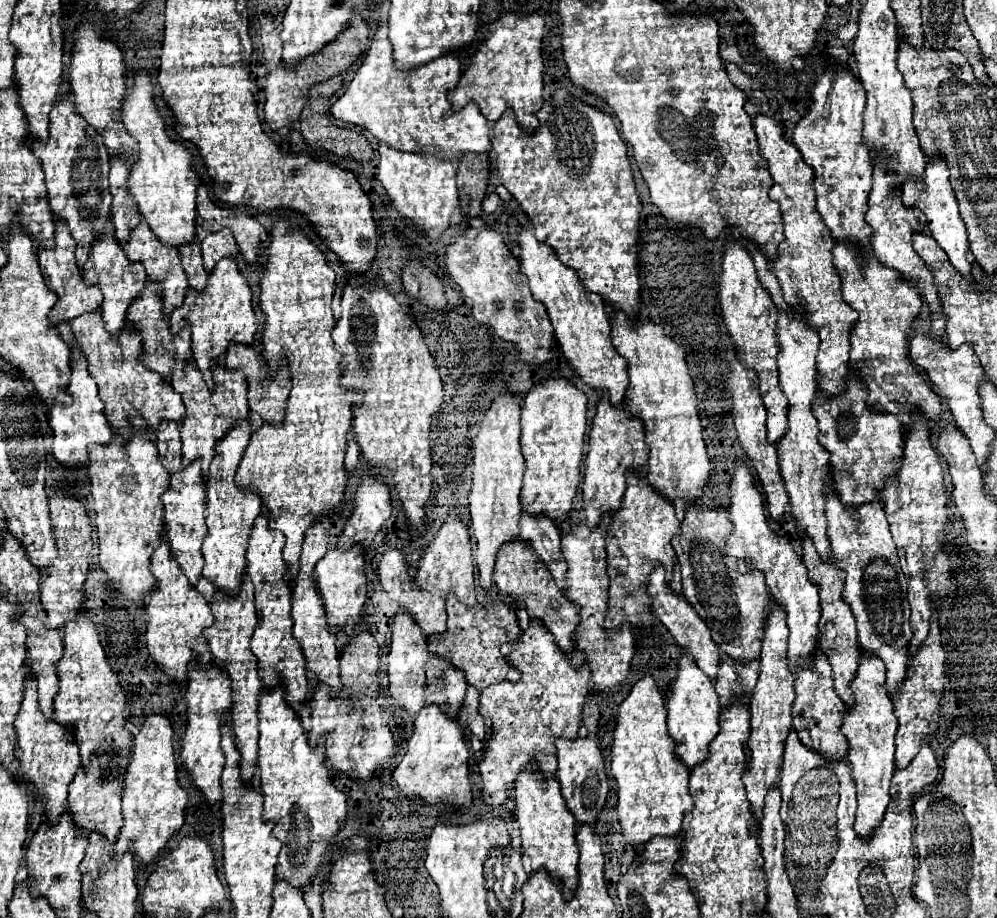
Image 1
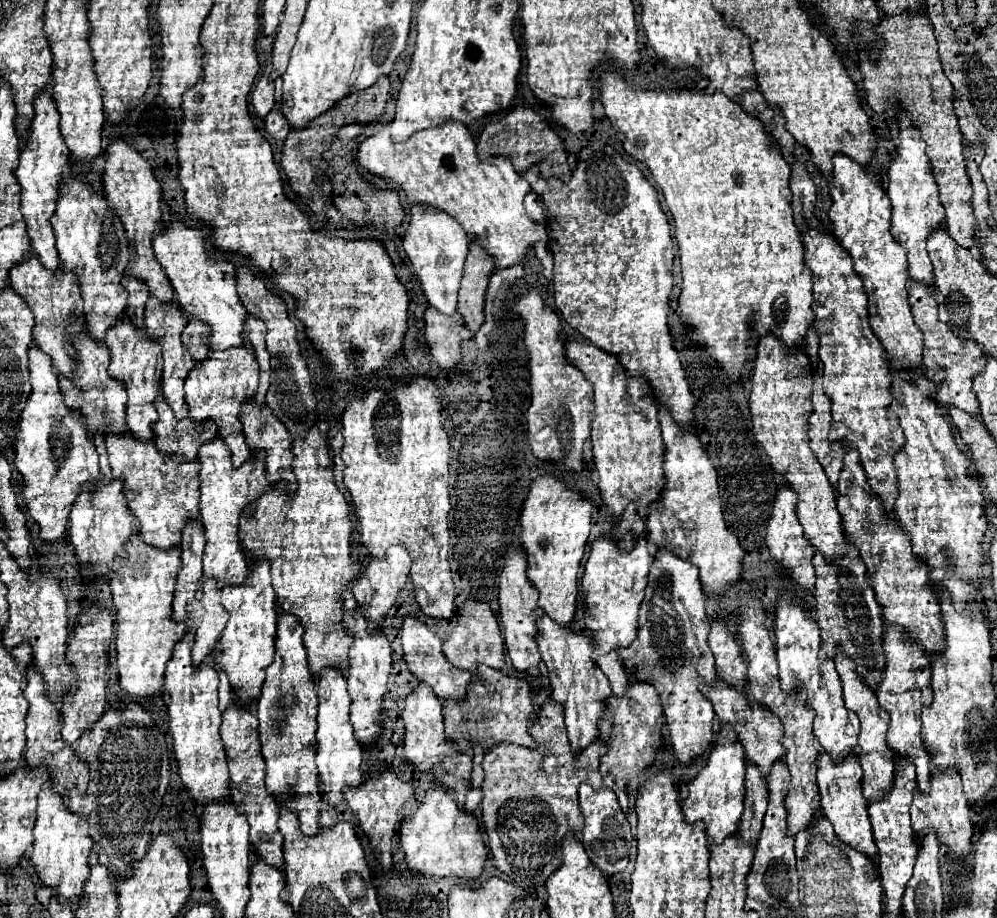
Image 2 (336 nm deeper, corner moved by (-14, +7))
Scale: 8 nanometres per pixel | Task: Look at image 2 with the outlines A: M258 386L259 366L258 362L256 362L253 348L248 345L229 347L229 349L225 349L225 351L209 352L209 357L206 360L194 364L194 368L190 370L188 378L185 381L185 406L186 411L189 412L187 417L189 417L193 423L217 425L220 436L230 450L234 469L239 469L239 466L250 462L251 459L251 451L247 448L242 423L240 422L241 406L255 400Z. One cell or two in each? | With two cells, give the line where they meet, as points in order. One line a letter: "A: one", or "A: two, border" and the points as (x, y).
A: one

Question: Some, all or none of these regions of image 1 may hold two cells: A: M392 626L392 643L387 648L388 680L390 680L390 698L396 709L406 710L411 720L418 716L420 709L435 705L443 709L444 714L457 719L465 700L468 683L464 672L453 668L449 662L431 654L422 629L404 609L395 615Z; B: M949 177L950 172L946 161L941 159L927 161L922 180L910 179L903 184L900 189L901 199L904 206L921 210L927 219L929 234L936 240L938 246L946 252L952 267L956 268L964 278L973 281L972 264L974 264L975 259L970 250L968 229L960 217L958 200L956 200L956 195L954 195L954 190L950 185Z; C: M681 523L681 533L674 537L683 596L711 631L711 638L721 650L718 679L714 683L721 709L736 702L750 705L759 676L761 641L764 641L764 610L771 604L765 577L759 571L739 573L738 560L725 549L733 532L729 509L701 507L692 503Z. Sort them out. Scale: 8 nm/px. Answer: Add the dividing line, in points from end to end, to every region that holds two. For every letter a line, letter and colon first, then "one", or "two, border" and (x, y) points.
A: one
B: one
C: two, border (721, 652), (723, 651), (732, 660), (734, 659), (737, 662), (757, 662)

